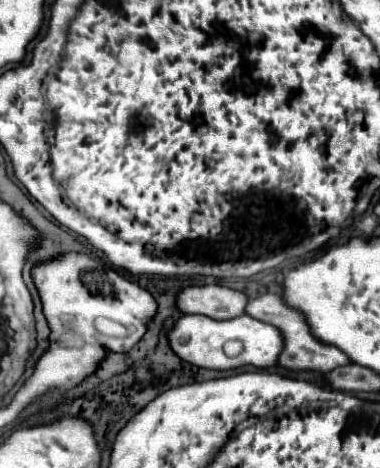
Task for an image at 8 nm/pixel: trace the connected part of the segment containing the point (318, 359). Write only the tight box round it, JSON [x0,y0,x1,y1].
[245,294,351,372]

